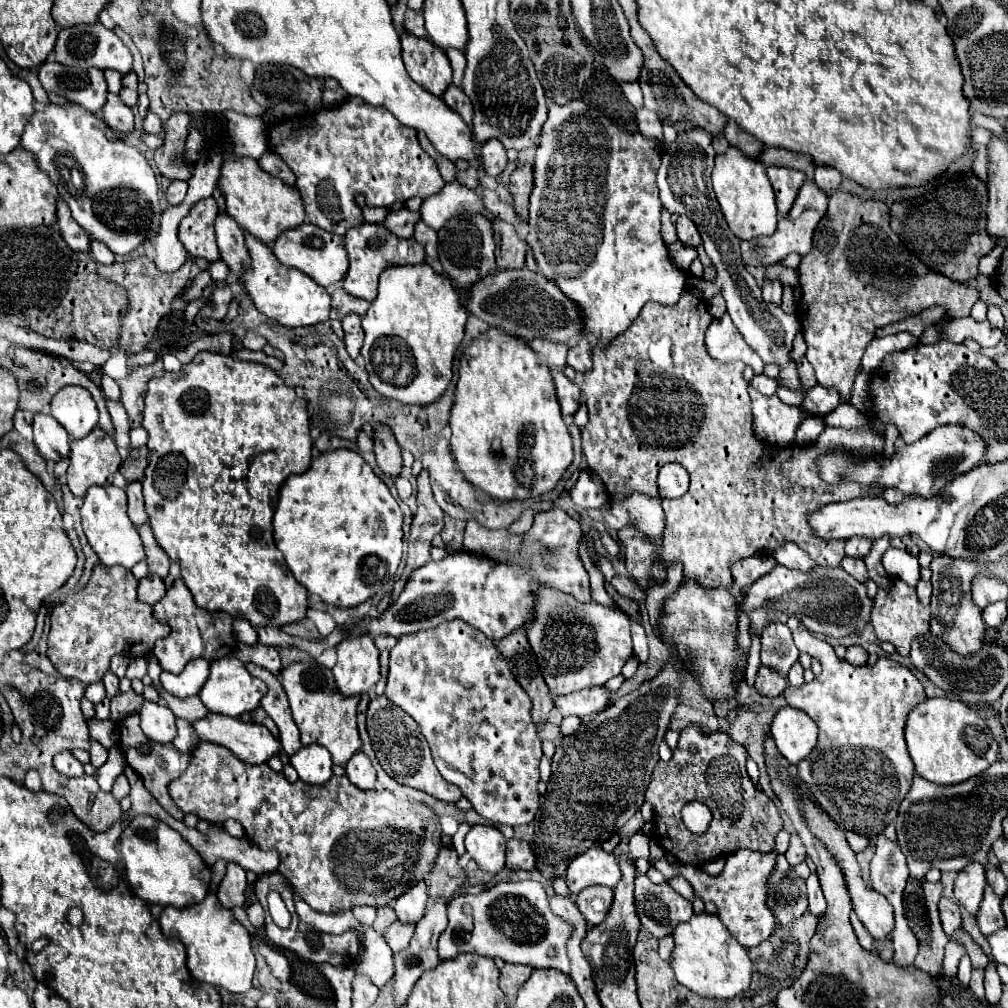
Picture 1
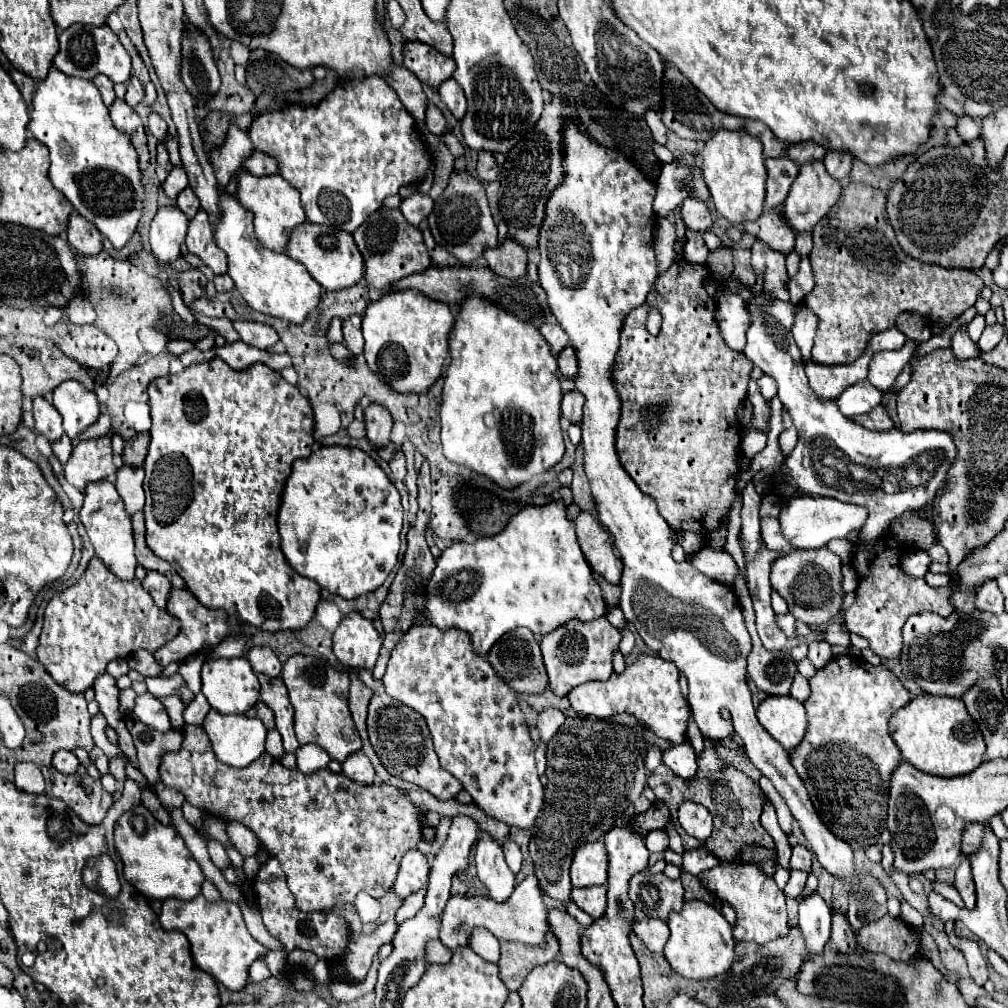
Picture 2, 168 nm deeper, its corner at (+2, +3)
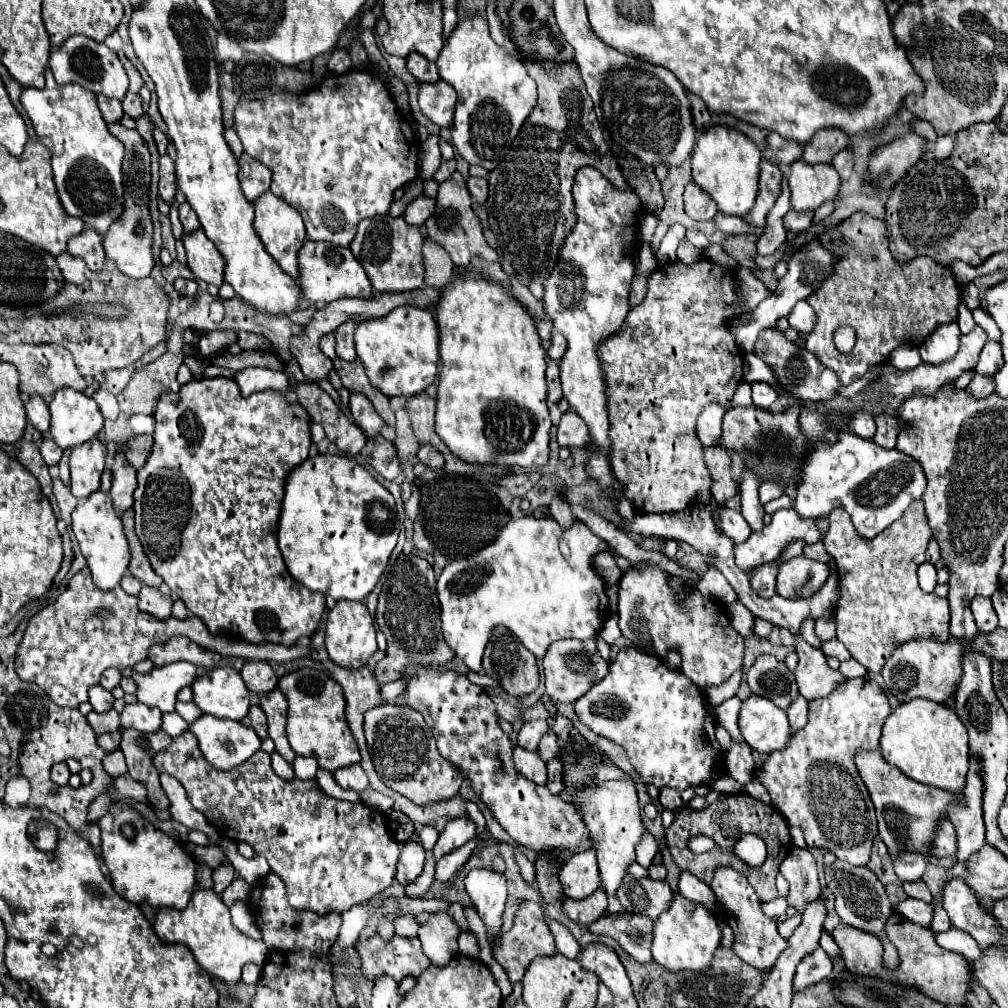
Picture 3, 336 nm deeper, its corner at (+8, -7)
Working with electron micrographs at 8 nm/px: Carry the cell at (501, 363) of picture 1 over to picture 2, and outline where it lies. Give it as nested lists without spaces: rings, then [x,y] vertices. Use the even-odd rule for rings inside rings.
[[[472,294],[460,304],[460,312],[448,336],[448,352],[450,366],[446,370],[440,404],[444,456],[454,464],[462,464],[488,476],[502,488],[514,488],[558,464],[564,454],[558,422],[562,390],[556,358],[538,328],[518,320],[494,302]]]

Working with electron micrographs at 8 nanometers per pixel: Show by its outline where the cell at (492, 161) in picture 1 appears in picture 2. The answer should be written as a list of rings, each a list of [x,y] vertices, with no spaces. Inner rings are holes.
[[[478,152],[478,178],[482,182],[494,182],[498,176],[498,166],[492,152]]]

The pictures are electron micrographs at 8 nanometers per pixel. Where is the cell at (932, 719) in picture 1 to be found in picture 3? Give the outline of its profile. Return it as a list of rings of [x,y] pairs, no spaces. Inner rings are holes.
[[[910,700],[900,704],[882,726],[880,752],[886,762],[920,784],[950,792],[964,790],[968,774],[968,734],[960,718],[944,704],[932,700]]]

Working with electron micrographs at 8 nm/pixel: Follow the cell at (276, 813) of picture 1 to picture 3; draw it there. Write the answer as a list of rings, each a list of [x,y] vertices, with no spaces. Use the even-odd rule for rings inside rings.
[[[186,730],[172,740],[168,750],[162,750],[154,756],[154,766],[160,774],[170,774],[182,782],[192,806],[202,812],[222,836],[248,842],[256,854],[268,860],[272,872],[278,874],[286,884],[288,902],[296,910],[312,910],[316,914],[342,914],[354,904],[372,900],[394,880],[402,844],[396,842],[388,832],[386,816],[380,810],[370,808],[364,802],[352,804],[348,800],[332,798],[318,786],[316,780],[282,780],[270,766],[270,754],[262,750],[244,762],[244,766],[238,766],[230,772],[218,772],[208,766],[200,754],[196,736]]]

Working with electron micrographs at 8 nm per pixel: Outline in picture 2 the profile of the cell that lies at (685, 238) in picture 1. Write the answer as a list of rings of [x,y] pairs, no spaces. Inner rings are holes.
[[[688,196],[682,202],[682,218],[684,218],[686,226],[696,232],[706,232],[714,224],[710,206],[696,196]]]

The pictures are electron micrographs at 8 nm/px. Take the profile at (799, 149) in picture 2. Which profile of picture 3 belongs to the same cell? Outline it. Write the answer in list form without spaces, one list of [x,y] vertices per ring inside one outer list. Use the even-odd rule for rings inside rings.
[[[820,130],[806,146],[802,160],[808,164],[818,164],[818,162],[832,162],[832,158],[846,148],[848,136],[840,130]]]

